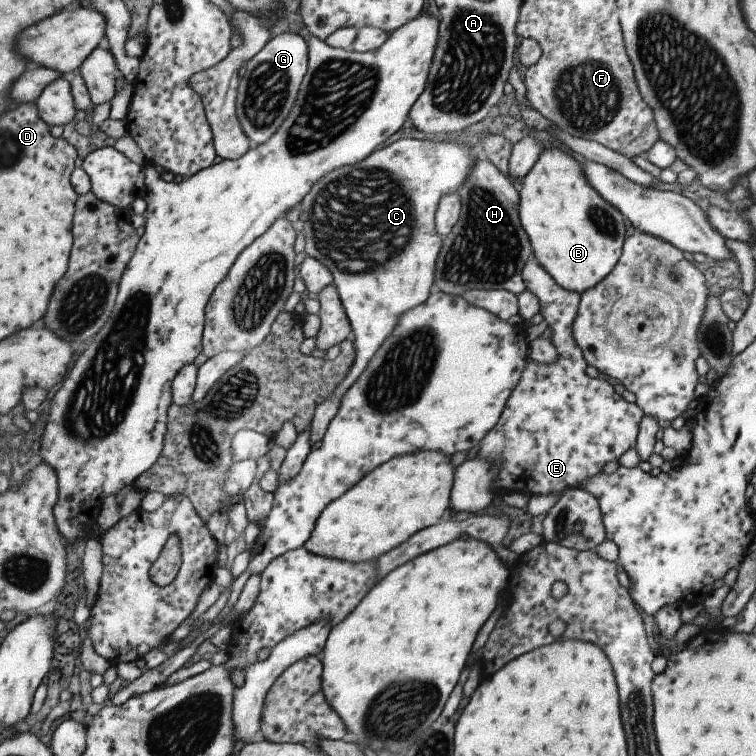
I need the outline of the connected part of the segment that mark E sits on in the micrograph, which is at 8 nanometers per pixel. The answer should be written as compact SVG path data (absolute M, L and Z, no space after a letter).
M533 257L525 261L521 269L521 278L527 290L539 301L539 313L547 322L547 327L551 328L549 340L556 348L558 358L548 365L526 364L497 422L482 438L476 455L498 466L493 490L499 490L500 486L500 492L518 490L529 494L553 493L559 498L567 489L578 488L578 484L584 483L588 476L601 471L605 463L617 461L625 450L634 448L643 414L636 404L628 403L620 394L616 394L611 381L592 379L585 375L584 370L588 364L570 333L580 294L555 283L553 277Z

